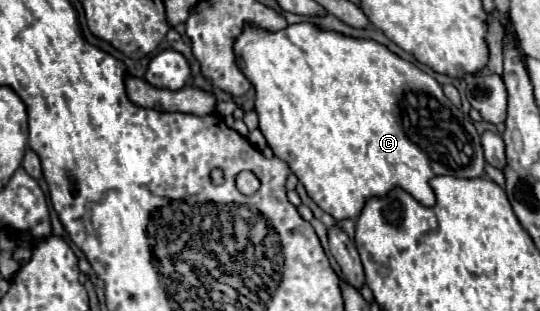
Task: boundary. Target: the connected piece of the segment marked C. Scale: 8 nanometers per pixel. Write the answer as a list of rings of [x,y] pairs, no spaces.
[[[298,23],[298,25],[288,25],[286,29],[282,29],[278,33],[266,33],[266,31],[260,31],[260,29],[246,27],[244,33],[236,39],[234,51],[236,51],[240,71],[252,81],[252,85],[256,89],[256,111],[258,111],[258,119],[260,119],[258,127],[260,127],[262,135],[266,137],[268,145],[272,147],[276,157],[280,157],[282,161],[286,161],[290,165],[290,169],[294,171],[298,181],[302,181],[302,185],[306,187],[306,191],[314,199],[314,203],[320,209],[324,209],[326,213],[330,213],[336,221],[356,219],[360,215],[360,211],[364,209],[368,199],[386,197],[388,191],[396,189],[396,187],[410,193],[422,205],[432,207],[436,203],[436,193],[430,187],[432,177],[440,177],[440,175],[452,175],[452,177],[460,177],[460,179],[486,177],[484,149],[480,145],[480,135],[474,129],[472,121],[466,119],[464,113],[446,99],[440,83],[432,75],[424,73],[414,63],[404,61],[402,57],[394,55],[384,45],[380,45],[376,41],[366,41],[366,39],[352,39],[352,37],[332,33],[332,31],[320,31],[310,23]]]

